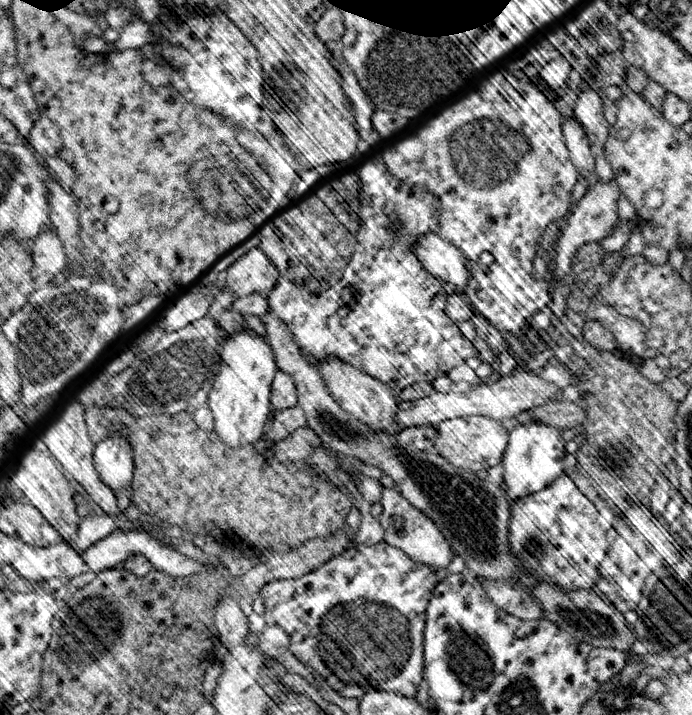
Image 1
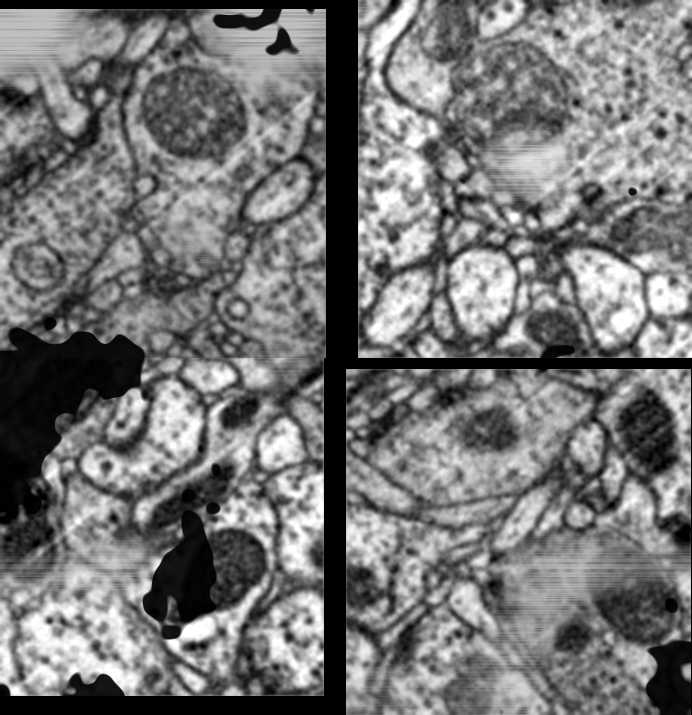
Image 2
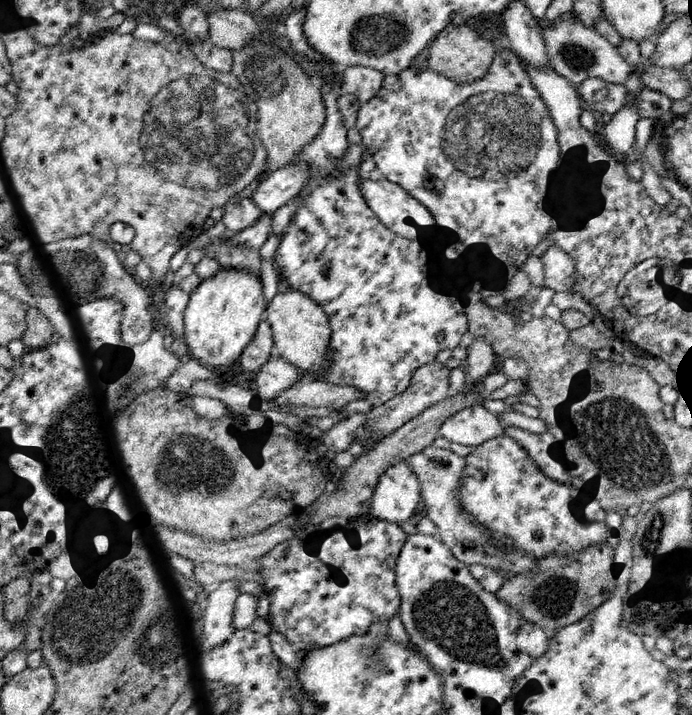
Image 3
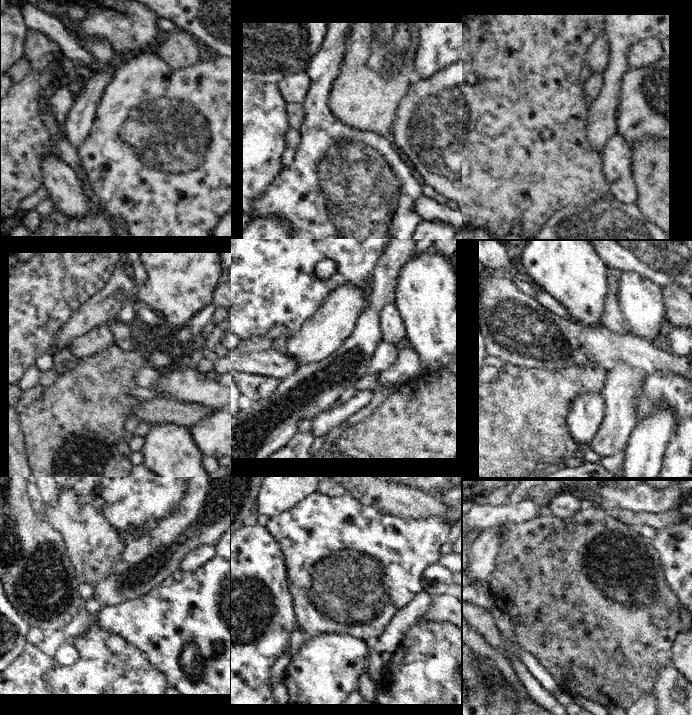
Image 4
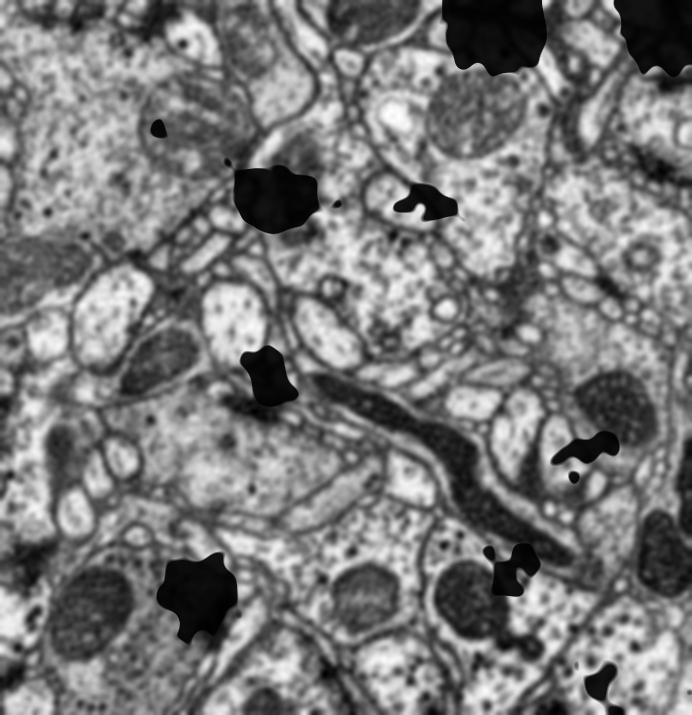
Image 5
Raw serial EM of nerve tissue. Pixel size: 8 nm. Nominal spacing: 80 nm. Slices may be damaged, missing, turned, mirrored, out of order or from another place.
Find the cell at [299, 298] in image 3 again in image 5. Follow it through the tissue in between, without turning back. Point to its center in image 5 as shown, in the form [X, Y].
[321, 331]

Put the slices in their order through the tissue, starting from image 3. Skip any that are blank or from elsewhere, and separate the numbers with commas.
3, 2, 5, 4, 1

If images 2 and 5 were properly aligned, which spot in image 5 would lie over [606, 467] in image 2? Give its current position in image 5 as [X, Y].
[107, 489]

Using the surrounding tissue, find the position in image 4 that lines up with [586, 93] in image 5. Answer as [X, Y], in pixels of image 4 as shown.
[50, 134]

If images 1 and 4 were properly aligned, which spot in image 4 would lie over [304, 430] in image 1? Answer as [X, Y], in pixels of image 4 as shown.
[377, 369]

